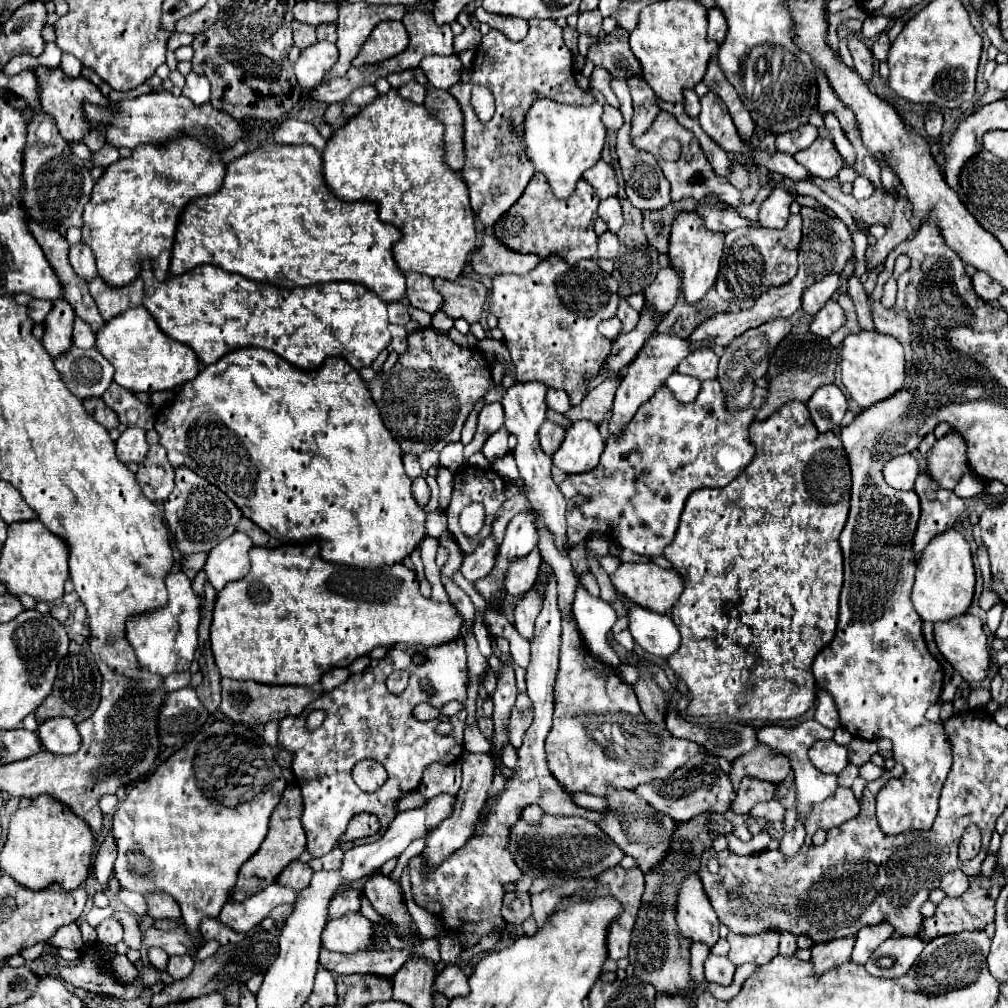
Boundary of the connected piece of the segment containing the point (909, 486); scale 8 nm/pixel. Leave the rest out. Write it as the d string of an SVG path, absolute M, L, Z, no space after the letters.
M911 454L895 456L883 468L885 482L895 490L913 490L917 474L919 474L919 464Z

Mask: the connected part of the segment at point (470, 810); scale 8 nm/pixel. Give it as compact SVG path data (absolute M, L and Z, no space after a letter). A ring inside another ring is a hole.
M467 754L465 760L463 760L463 784L461 784L461 790L457 794L457 802L455 802L455 810L453 814L443 820L429 836L427 836L427 846L423 850L423 856L425 860L431 864L431 866L437 866L441 864L447 854L455 852L457 848L461 848L469 836L473 834L473 828L475 828L475 820L481 812L481 808L485 806L485 800L487 800L487 792L493 784L493 772L495 772L495 762L493 762L493 756L491 754Z

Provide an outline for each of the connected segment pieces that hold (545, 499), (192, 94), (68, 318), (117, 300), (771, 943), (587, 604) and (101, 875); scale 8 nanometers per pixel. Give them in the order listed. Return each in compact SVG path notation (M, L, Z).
M515 382L511 388L505 390L505 396L501 400L503 410L505 410L505 428L509 434L517 436L517 446L513 450L521 480L523 480L523 490L525 496L533 508L533 512L537 512L539 522L551 532L555 546L559 548L559 552L563 556L569 556L567 550L567 522L565 522L565 500L563 494L559 492L557 484L551 478L551 456L547 456L539 444L537 444L537 430L539 426L545 422L545 392L547 386L545 384L537 384L537 382Z
M189 72L185 78L187 78L187 84L183 88L183 96L187 96L193 104L209 102L209 80L195 72Z
M53 300L53 308L47 314L43 328L43 346L51 356L59 356L71 346L71 332L73 332L73 322L75 322L75 312L71 304L65 300Z
M95 278L89 284L89 292L105 322L123 314L129 308L137 308L143 302L143 280L135 278L127 288L107 288L103 280Z
M763 932L763 936L735 936L729 934L727 942L731 944L729 960L739 964L755 964L763 966L771 962L779 954L779 934L775 932Z
M577 584L575 590L575 600L573 600L573 614L577 620L577 628L589 648L589 652L609 664L612 668L617 668L619 658L615 654L615 650L607 644L607 632L613 628L617 614L615 610L601 598L591 596L589 592L585 592L585 588L581 584Z
M109 832L103 844L99 846L99 852L95 856L95 876L101 884L105 884L113 872L113 862L117 856L117 844L113 840L113 834Z

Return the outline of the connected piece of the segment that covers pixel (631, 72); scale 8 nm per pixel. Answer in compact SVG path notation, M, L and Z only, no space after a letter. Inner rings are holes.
M615 28L603 40L595 40L587 50L587 60L611 72L617 80L641 76L641 64L629 48L629 32Z

